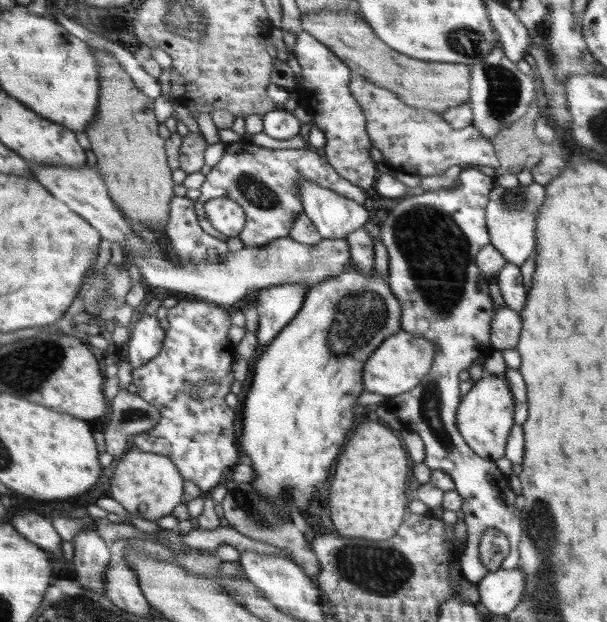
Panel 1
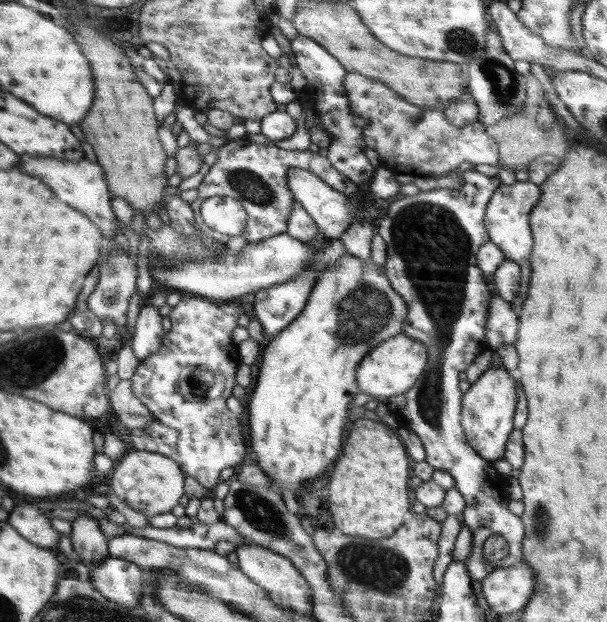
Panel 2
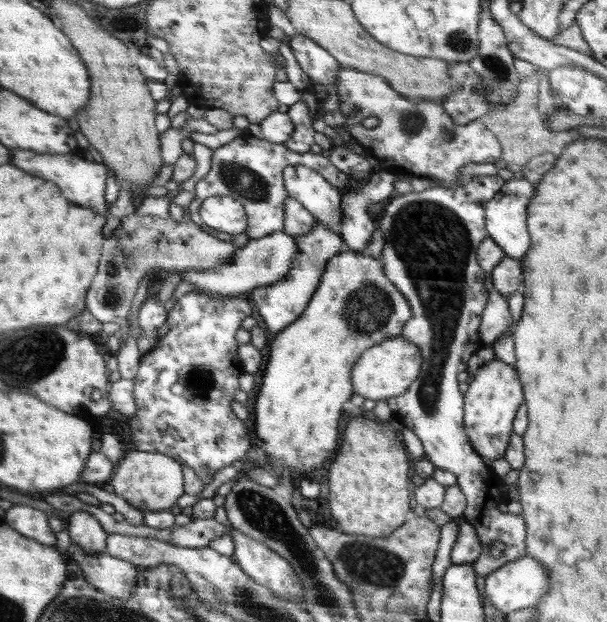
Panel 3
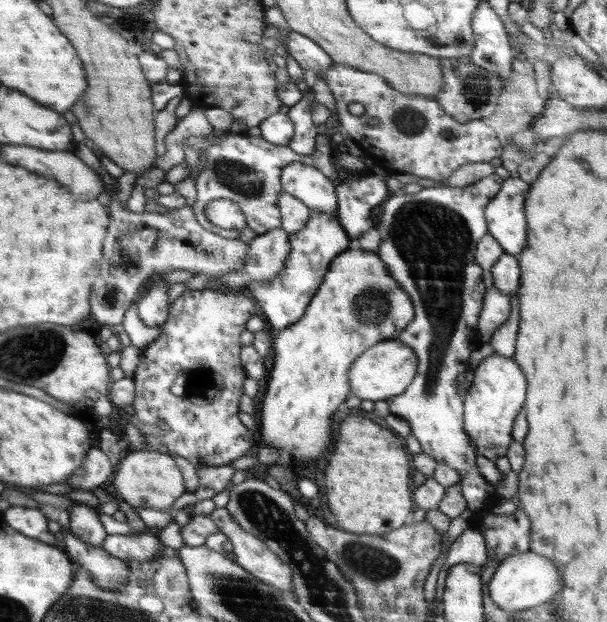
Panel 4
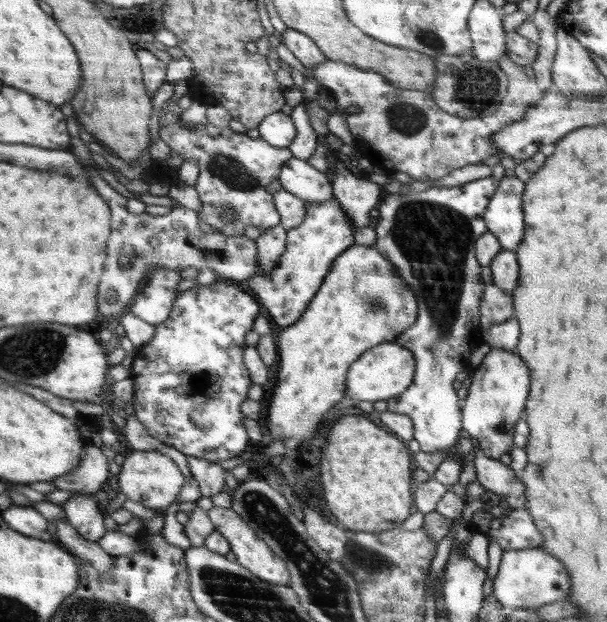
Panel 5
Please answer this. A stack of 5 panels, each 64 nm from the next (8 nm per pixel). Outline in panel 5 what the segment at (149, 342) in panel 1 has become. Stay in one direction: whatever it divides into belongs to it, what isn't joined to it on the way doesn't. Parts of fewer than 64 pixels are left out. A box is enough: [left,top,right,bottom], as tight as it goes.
[129,268,181,325]

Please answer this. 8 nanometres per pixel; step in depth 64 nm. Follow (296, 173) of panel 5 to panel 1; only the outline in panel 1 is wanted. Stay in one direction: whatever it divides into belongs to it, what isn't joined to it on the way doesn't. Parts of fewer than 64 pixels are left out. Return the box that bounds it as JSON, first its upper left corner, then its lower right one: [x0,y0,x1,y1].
[297,178,368,239]

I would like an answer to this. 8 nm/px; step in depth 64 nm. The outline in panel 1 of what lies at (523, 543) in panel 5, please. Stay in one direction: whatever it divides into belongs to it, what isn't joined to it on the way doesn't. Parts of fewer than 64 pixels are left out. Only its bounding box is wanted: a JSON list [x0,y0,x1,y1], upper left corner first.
[380,168,523,584]

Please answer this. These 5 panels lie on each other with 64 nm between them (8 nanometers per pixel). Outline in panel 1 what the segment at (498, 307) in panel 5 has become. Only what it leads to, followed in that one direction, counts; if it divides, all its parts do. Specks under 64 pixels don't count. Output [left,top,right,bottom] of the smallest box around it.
[491,307,523,351]

